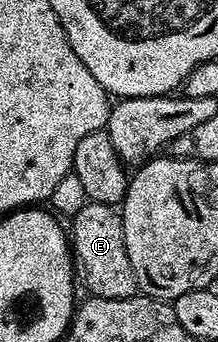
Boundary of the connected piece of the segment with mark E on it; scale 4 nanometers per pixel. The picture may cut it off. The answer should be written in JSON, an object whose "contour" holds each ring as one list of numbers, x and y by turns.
{"contour":[[87,202,80,213,72,217,68,238,72,244,74,270,79,284,87,287,95,299,123,299,139,294,136,273,132,273,132,261,128,261,128,249,124,245,122,216,115,208,103,203]]}

